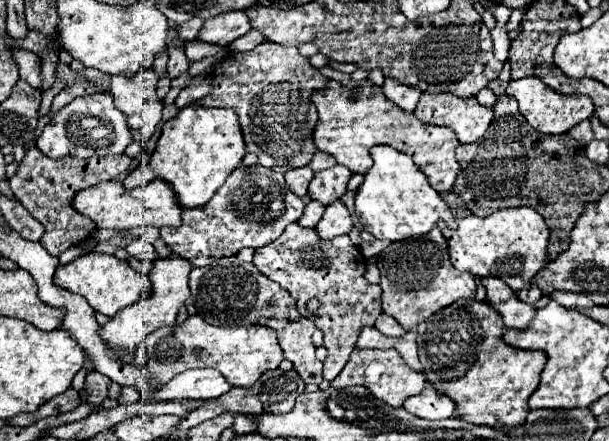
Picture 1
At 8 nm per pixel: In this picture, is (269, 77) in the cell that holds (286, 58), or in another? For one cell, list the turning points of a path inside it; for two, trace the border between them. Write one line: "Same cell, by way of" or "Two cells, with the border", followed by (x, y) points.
Same cell, by way of (280, 70)

